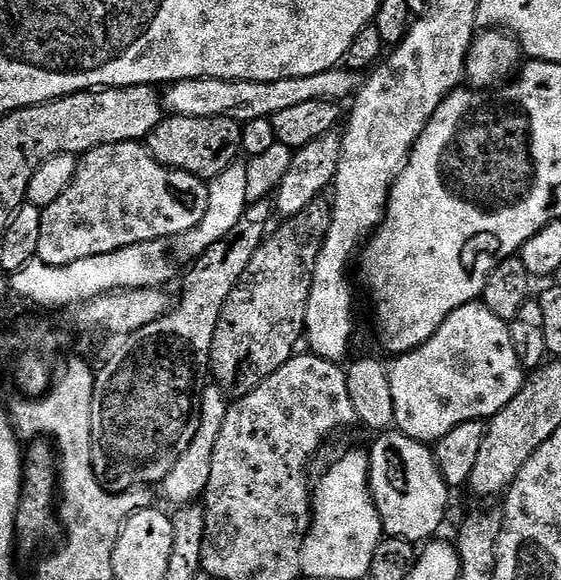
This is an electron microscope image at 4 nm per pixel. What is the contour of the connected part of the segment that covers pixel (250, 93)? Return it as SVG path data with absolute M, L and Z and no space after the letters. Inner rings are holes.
M346 66L330 68L321 74L309 74L305 78L281 78L277 82L249 82L248 80L218 80L202 76L188 80L176 80L165 92L165 108L170 115L188 116L189 118L233 118L240 122L271 117L281 114L281 110L290 110L293 106L302 106L305 102L318 100L333 100L347 102L359 91L361 76L358 71Z

